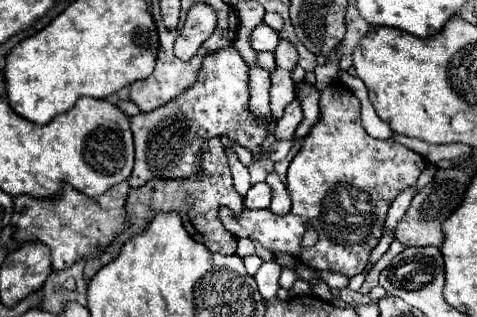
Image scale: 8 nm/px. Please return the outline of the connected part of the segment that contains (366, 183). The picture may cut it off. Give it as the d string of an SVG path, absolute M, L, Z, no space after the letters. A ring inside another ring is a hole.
M333 82L327 88L323 88L319 92L319 108L321 108L321 118L311 128L311 132L303 138L301 150L291 160L291 166L287 170L287 192L293 202L291 212L285 216L277 216L271 210L243 210L239 218L235 220L229 208L221 207L219 216L225 228L237 238L245 236L245 238L257 240L269 252L287 252L295 258L301 258L305 264L309 264L311 268L319 272L331 270L337 274L355 276L365 270L367 258L383 234L383 222L385 222L391 202L399 196L401 190L417 182L417 178L421 176L427 164L421 154L401 146L395 140L371 138L361 124L361 116L359 116L361 104L357 96L353 96L353 92L345 88L345 84ZM307 222L311 222L319 234L317 244L311 248L303 248L301 244Z

